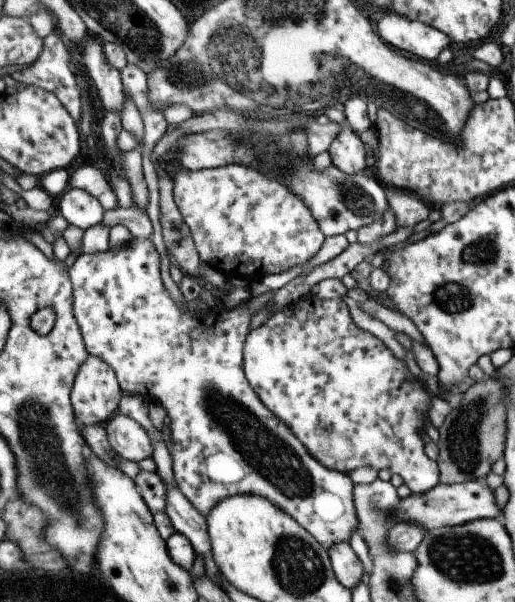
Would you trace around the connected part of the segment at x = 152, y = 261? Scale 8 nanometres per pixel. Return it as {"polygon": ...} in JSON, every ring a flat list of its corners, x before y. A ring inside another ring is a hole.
{"polygon":[[150,238,144,240,141,243,138,241,132,241,120,249,109,249,106,253,97,253,94,255,82,254,77,257,74,265,69,269,71,280,74,287,74,311,77,317,78,323,81,326,81,331,85,345,89,350,89,353,96,357,101,357,114,371,117,373,118,379,121,382,122,389,126,389,128,393,138,393,152,403,154,400,160,401,163,407,168,413,170,419,170,428,174,439,174,449,172,449,172,455,174,459,174,473,176,473,176,481,178,486,182,490,182,493,188,497,192,502,192,505,208,517,212,513,212,509,229,497,236,497,236,495,260,495,260,497,266,497,270,499,276,507,284,509,290,517,295,517,296,521,310,533,314,534,314,537,318,539,318,543,327,549,332,549,334,545,338,543,349,543,350,537,353,533,356,533,358,526,360,525,358,519,358,513,356,505,354,503,354,480,347,473,341,471,334,471,334,469,328,469,327,465,324,465,321,461,318,461,317,457,306,449,303,441,300,441,292,429,282,423,279,417,276,417,261,397,258,397,253,386,250,385,249,378,246,377,245,372,245,343,252,329,252,317,254,313,248,309,248,305,243,303,241,306,235,308,227,308,220,304,214,309,202,309,198,305,198,301,188,301,184,303,184,307,178,307,178,303,172,299,172,295,168,293,164,281,162,281,162,257,156,249,156,245,152,243]]}

